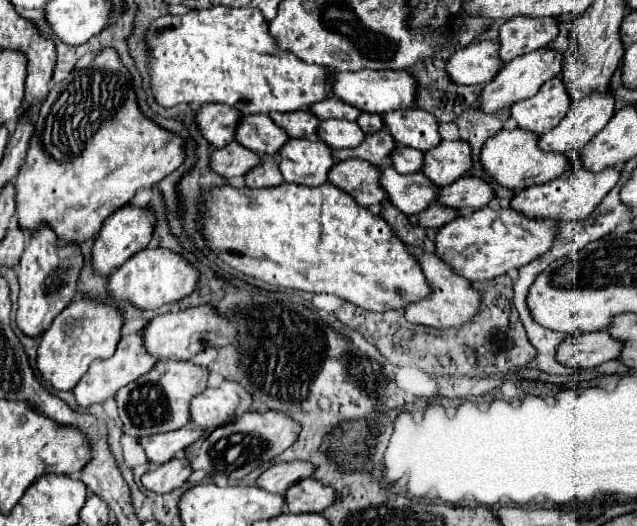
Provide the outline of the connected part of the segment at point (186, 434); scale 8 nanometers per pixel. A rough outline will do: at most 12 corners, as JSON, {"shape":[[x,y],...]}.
{"shape":[[203,428],[143,436],[151,462],[165,464],[205,436]]}

